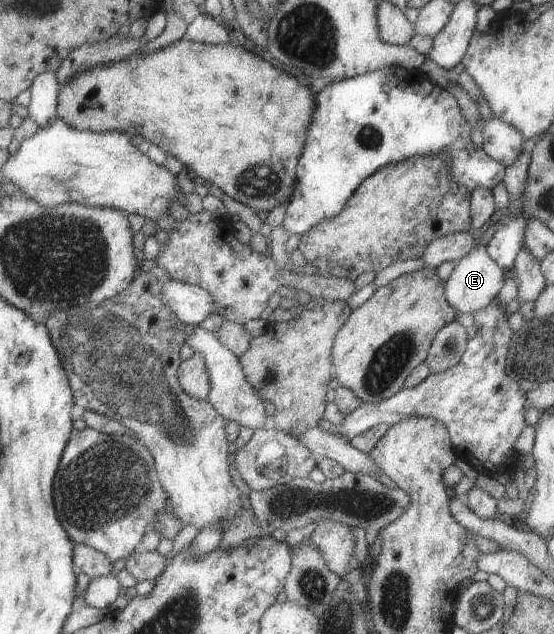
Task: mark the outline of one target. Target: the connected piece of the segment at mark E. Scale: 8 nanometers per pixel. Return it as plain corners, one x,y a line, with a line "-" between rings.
481,244
474,246
459,259
444,282
444,299
456,312
472,313
481,310
496,300
505,276
504,270
487,254
486,247

